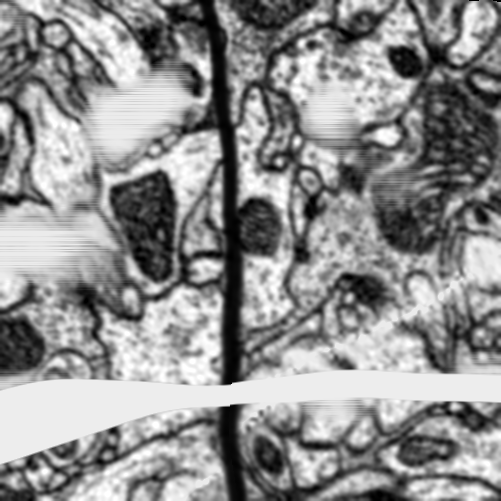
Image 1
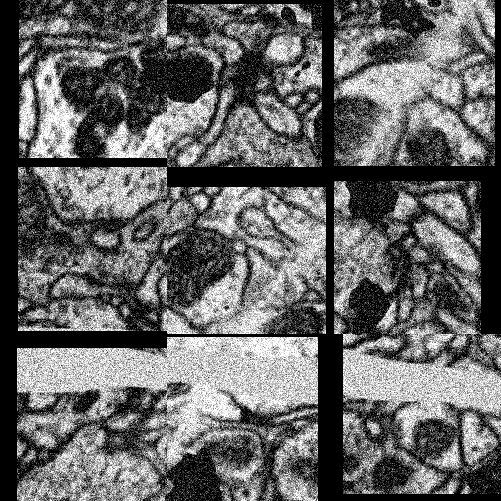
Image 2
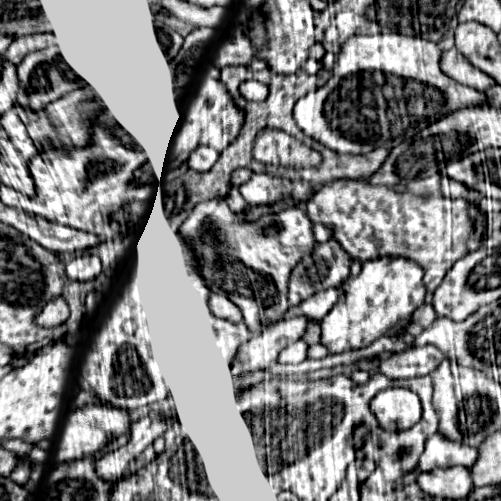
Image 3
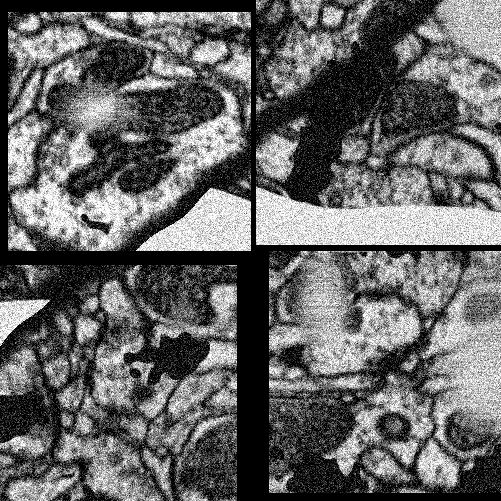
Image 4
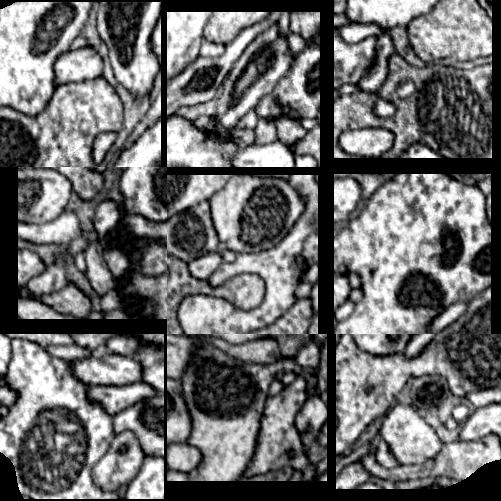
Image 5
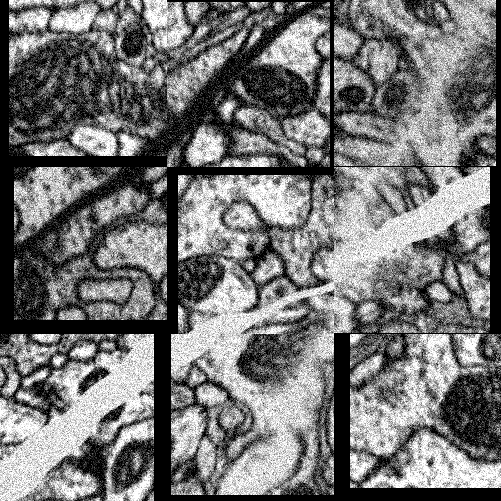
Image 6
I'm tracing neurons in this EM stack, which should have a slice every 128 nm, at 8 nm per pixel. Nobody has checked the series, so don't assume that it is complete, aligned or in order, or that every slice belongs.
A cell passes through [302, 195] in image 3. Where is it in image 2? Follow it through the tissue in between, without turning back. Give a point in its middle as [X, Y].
[300, 227]

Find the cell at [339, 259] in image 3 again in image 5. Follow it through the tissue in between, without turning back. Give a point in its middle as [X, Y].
[188, 235]

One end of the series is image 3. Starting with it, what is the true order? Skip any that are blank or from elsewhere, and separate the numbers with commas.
3, 4, 2, 5, 6, 1

